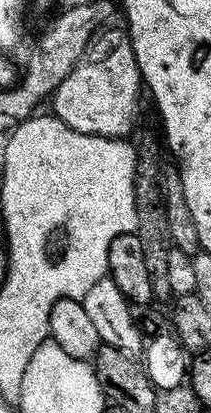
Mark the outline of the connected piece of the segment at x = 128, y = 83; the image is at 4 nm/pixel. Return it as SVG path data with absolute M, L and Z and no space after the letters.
M104 29L103 62L84 60L76 66L57 87L53 95L53 113L69 128L82 134L102 138L126 139L127 133L136 129L135 113L139 110L141 79L139 65L131 47L131 36L126 29Z

